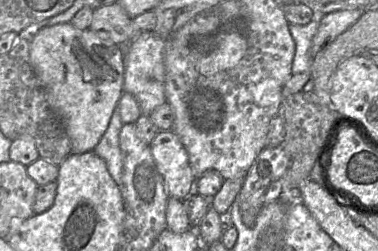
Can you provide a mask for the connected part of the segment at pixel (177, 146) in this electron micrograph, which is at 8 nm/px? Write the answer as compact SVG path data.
M172 130L159 131L150 148L169 197L185 199L193 192L196 177L190 167L188 153L177 134Z

